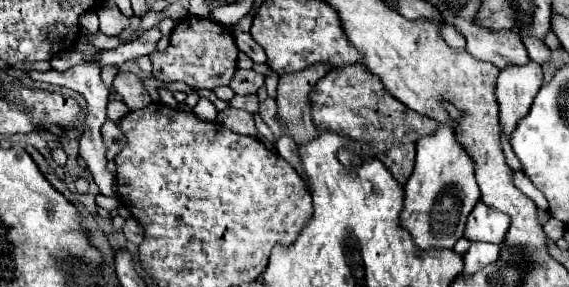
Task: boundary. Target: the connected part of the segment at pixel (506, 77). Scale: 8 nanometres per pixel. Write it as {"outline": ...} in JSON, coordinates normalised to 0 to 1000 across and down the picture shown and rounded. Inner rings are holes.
{"outline":[[[944,216],[923,230],[895,230],[880,244],[873,279],[873,355],[880,453],[895,481],[909,418],[923,404],[954,293],[954,251]]]}

